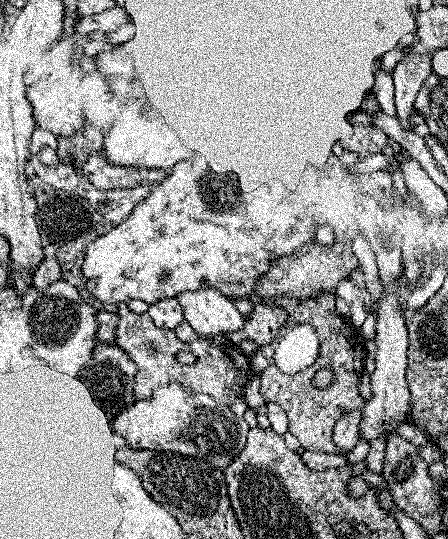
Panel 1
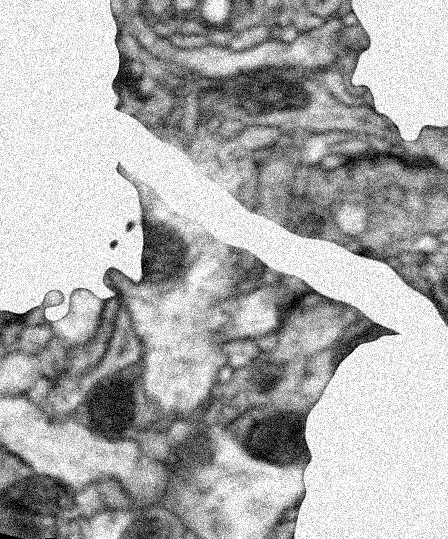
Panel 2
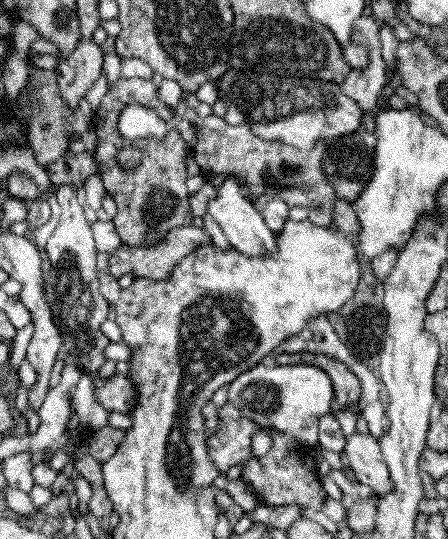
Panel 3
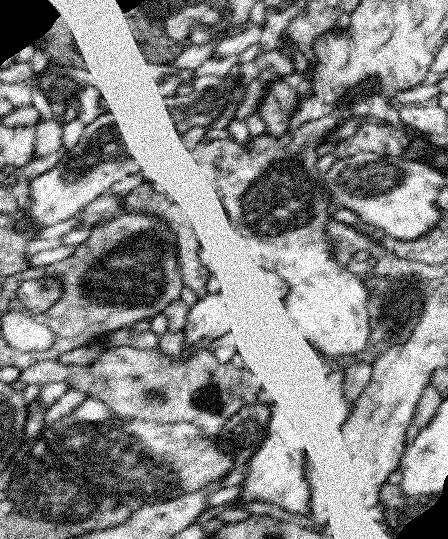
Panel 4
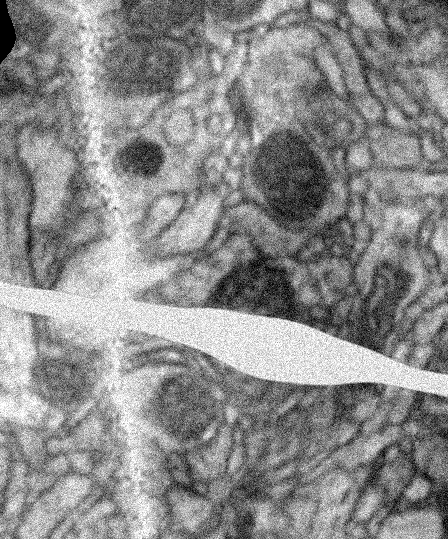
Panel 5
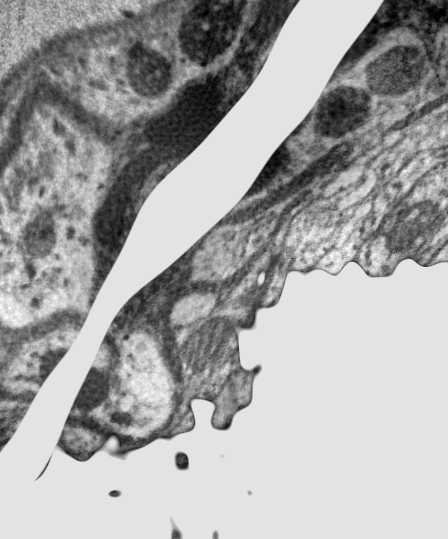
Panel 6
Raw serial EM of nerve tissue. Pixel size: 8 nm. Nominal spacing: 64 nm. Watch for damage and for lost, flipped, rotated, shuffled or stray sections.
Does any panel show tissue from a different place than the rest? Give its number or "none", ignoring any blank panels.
6

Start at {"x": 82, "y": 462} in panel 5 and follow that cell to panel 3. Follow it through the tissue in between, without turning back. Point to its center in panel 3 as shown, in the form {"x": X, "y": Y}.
{"x": 373, "y": 416}

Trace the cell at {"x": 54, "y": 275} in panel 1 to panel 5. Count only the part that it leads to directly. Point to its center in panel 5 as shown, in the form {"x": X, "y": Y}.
{"x": 43, "y": 250}

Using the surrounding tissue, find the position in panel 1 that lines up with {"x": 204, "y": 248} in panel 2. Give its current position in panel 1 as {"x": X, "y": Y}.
{"x": 244, "y": 231}

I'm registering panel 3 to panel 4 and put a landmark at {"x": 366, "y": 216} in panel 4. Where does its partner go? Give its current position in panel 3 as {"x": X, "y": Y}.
{"x": 292, "y": 367}

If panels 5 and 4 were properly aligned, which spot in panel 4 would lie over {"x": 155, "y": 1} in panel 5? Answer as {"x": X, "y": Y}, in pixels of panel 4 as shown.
{"x": 45, "y": 500}

